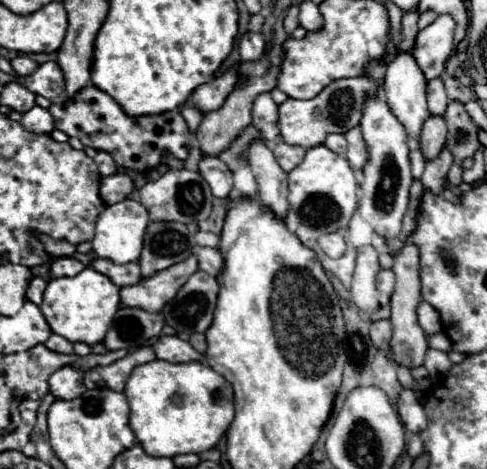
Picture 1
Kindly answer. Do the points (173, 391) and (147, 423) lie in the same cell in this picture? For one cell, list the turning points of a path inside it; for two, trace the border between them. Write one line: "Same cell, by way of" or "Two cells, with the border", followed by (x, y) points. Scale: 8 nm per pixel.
Same cell, by way of (153, 405)

